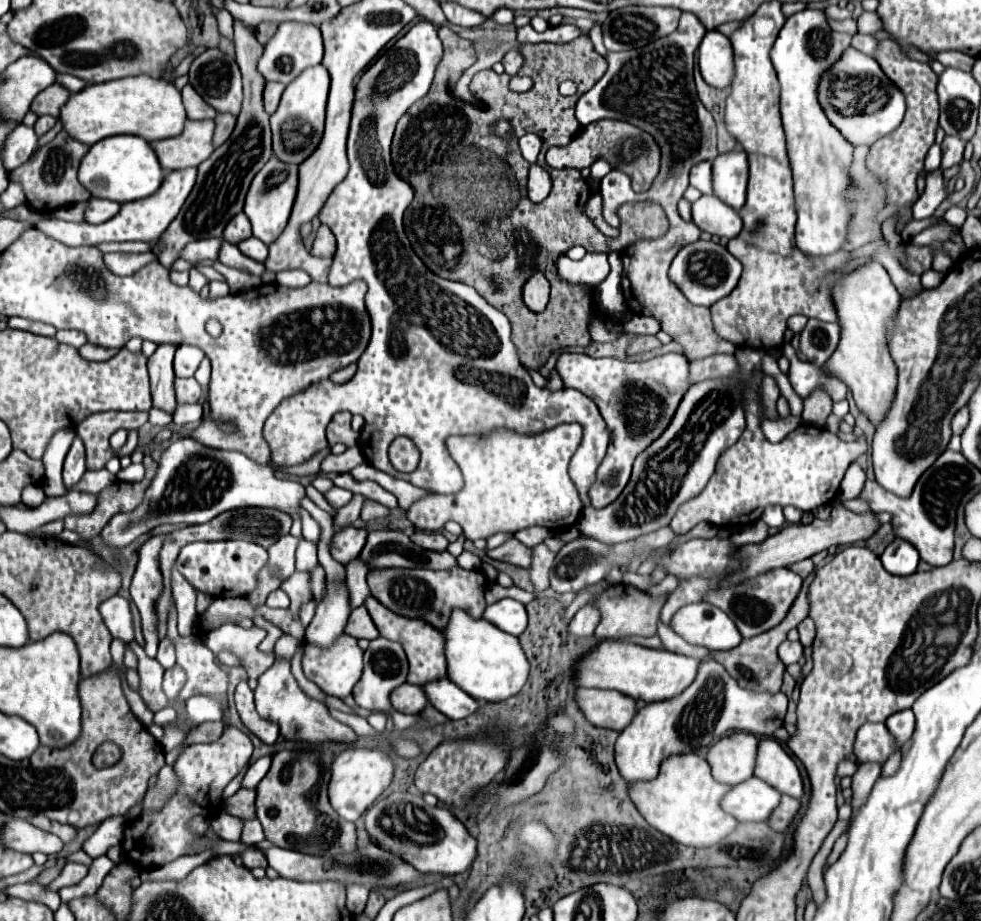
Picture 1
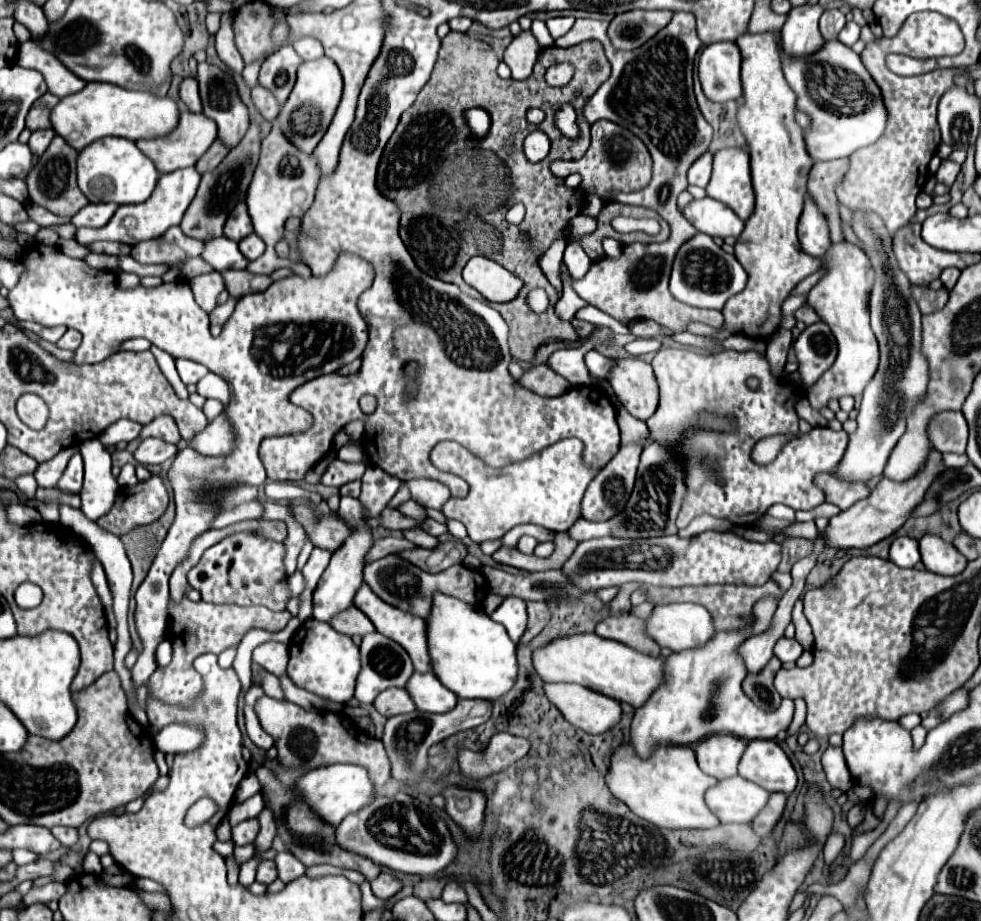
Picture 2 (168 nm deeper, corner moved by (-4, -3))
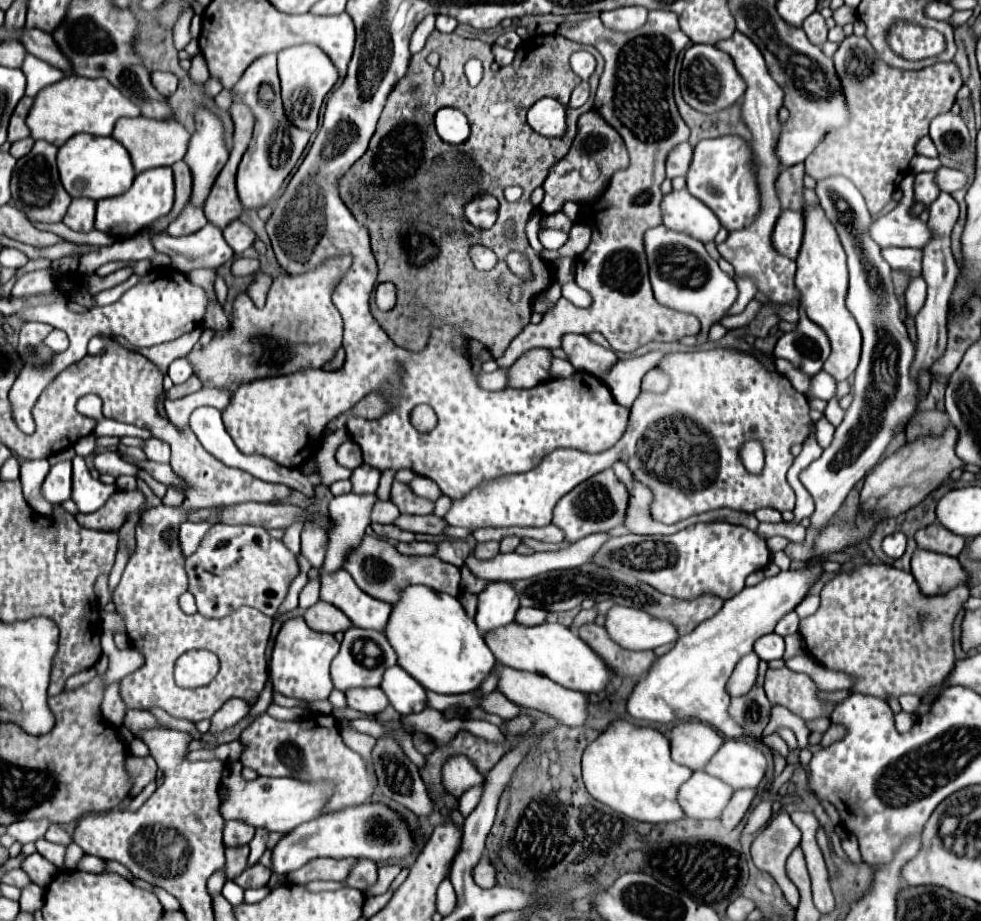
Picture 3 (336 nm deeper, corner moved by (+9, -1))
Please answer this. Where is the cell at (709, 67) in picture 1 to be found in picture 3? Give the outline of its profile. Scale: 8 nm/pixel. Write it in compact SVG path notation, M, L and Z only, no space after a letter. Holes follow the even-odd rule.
M690 45L684 55L682 63L682 97L684 101L702 113L714 113L724 107L730 107L736 103L736 99L744 93L744 81L738 75L732 59L720 51L716 45Z

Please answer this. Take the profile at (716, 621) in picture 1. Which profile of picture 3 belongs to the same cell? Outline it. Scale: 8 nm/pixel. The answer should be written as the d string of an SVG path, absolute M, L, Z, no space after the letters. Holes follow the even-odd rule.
M614 605L606 613L606 629L618 645L632 651L656 649L666 643L676 643L678 639L678 629L674 623L622 605Z

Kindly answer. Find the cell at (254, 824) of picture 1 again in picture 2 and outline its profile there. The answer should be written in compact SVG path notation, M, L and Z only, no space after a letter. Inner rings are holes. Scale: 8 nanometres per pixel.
M253 845L235 847L235 853L233 853L233 857L235 857L235 861L237 861L239 865L243 865L245 861L249 861L253 855L255 855L255 847L253 847Z

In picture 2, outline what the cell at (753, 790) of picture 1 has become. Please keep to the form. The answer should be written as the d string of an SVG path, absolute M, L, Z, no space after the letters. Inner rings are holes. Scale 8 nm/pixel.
M735 775L717 781L705 793L707 807L721 823L749 823L767 803L769 791Z

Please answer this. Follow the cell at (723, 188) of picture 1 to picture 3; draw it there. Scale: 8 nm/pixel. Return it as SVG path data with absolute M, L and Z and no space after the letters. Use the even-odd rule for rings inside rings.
M730 135L730 137L700 141L694 147L694 157L686 181L688 181L688 191L704 205L708 205L728 231L742 229L748 223L752 223L752 219L760 209L760 193L752 173L750 147L740 137Z

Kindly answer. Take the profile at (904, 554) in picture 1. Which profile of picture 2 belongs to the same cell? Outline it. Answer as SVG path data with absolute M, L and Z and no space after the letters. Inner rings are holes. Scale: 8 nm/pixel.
M895 537L895 541L891 543L889 559L899 567L915 567L915 563L921 561L917 539L913 539L913 537Z

